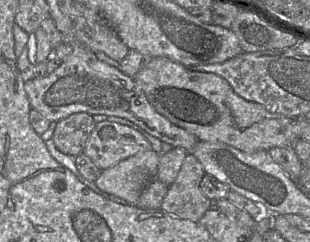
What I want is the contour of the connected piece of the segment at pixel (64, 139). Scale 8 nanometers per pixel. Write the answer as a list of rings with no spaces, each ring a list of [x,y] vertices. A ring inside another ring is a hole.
[[[74,113],[56,122],[53,142],[62,153],[76,157],[84,152],[86,141],[95,125],[90,114]]]

